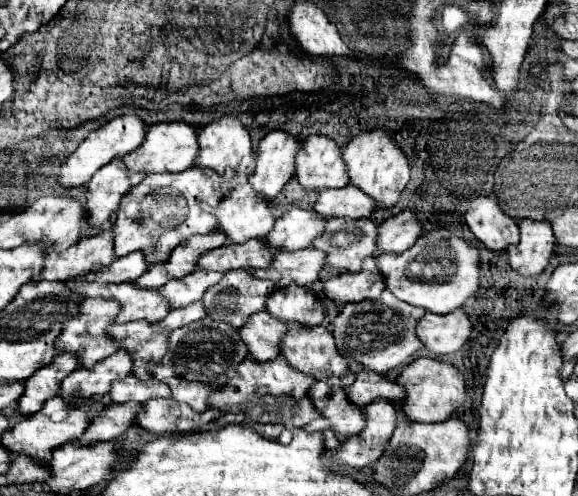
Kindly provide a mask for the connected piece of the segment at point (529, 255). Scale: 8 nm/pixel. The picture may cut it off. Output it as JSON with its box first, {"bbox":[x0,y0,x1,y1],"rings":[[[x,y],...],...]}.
{"bbox":[509,220,555,278],"rings":[[[521,220],[521,242],[509,248],[509,266],[523,278],[537,276],[549,264],[555,248],[555,236],[547,222]]]}

